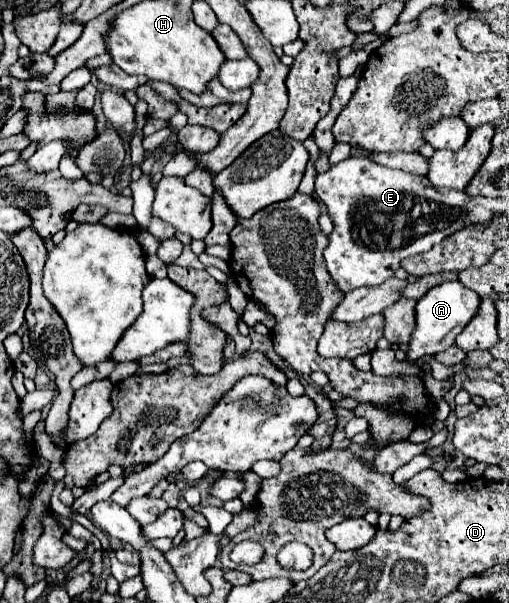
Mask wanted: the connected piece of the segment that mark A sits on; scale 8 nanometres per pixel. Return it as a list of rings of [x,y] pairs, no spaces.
[[[442,282],[440,286],[432,288],[416,304],[416,330],[412,334],[408,360],[414,362],[422,356],[434,356],[436,352],[442,352],[448,346],[452,346],[456,336],[478,314],[478,308],[480,308],[480,296],[474,290],[466,288],[462,282]]]

